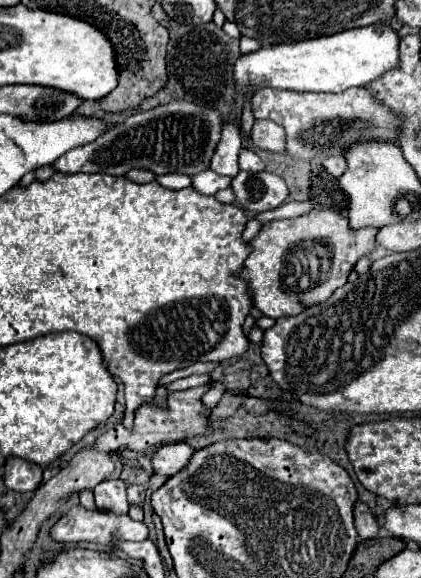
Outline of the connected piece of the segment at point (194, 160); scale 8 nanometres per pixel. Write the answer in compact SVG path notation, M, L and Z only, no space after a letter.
M175 98L153 110L131 114L123 122L105 130L95 142L65 152L65 156L55 162L55 168L63 174L103 172L123 176L133 168L143 168L153 174L179 172L195 176L209 168L211 156L221 138L221 126L223 118L217 108Z

